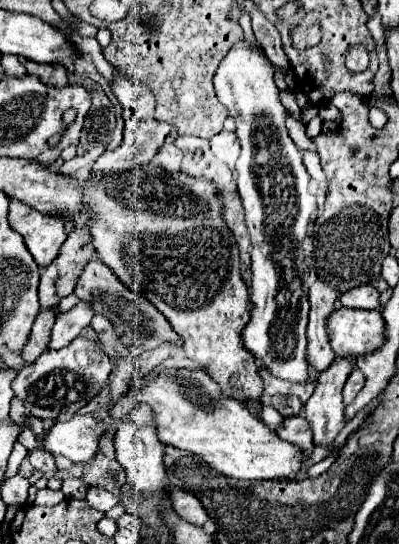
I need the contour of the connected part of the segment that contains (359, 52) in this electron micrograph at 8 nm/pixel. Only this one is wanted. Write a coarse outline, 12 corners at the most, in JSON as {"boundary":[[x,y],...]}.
{"boundary":[[366,46],[348,50],[346,68],[360,74],[370,64]]}

